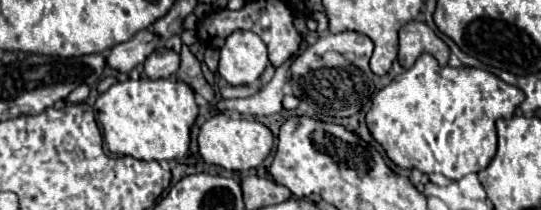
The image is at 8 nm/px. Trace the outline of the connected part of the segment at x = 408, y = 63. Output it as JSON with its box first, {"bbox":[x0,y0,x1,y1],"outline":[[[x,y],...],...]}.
{"bbox":[399,22,449,70],"outline":[[[409,22],[399,30],[399,64],[407,70],[413,66],[413,62],[423,54],[435,56],[435,60],[445,66],[449,60],[449,48],[447,44],[435,36],[435,32],[425,22]]]}

